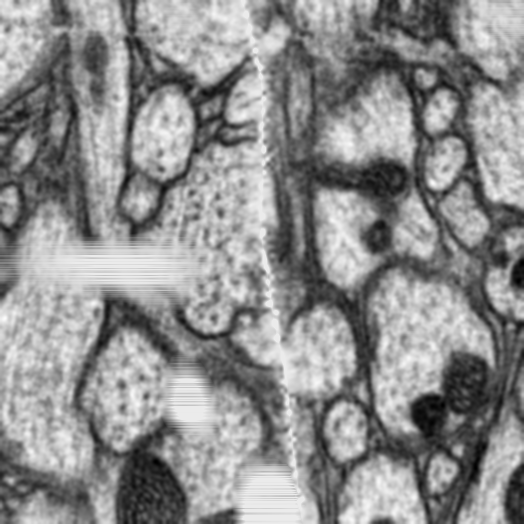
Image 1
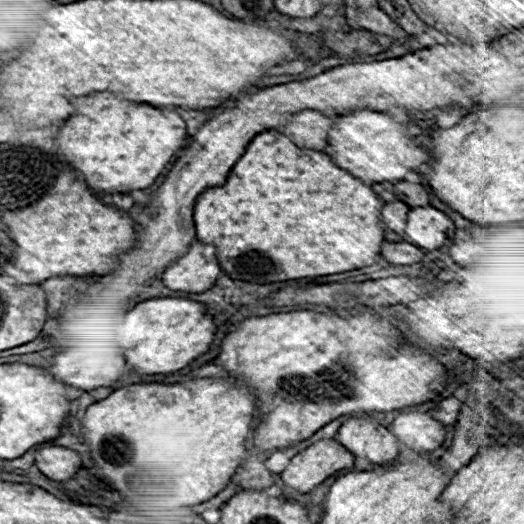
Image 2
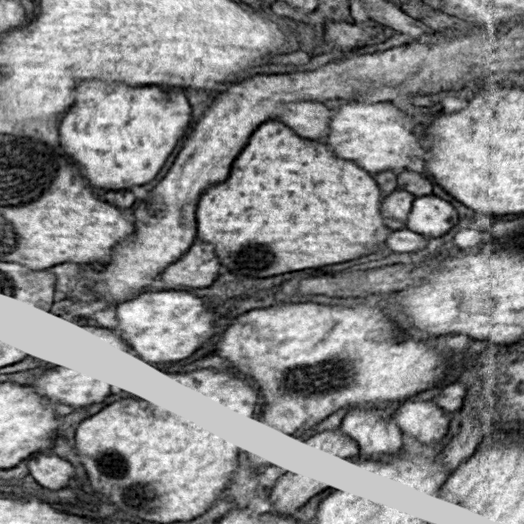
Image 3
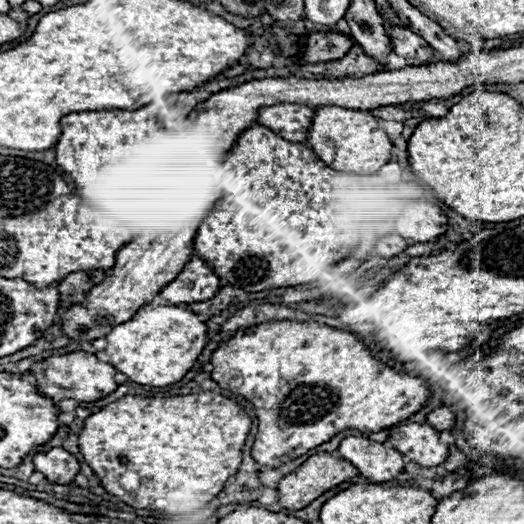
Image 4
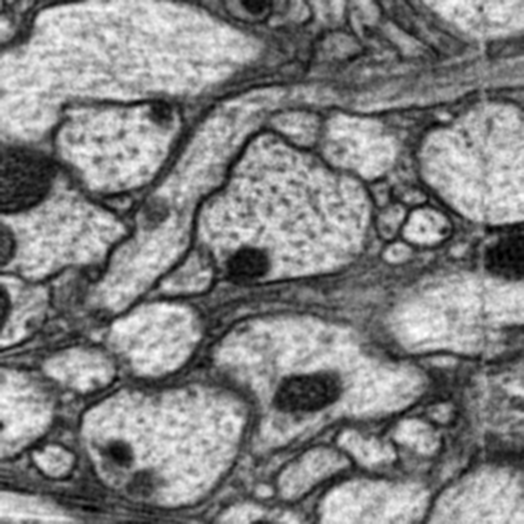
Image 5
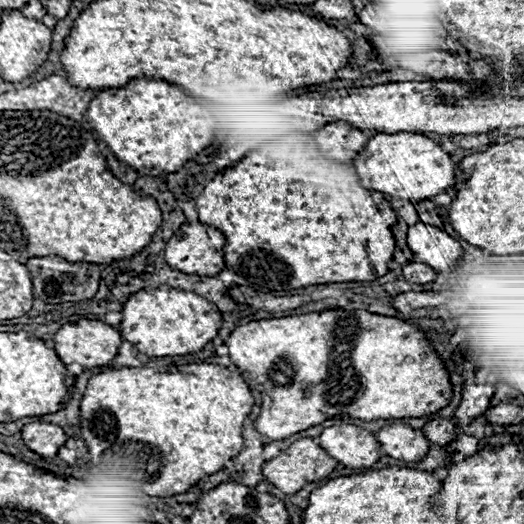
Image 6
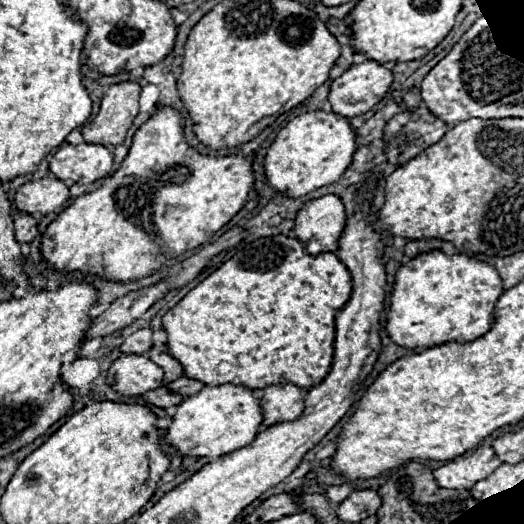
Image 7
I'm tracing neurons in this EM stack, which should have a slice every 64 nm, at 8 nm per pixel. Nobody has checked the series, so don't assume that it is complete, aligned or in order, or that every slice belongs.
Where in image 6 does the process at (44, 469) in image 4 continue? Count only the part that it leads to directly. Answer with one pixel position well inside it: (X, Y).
(44, 438)

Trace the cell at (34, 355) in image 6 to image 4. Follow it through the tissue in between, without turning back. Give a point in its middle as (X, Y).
(16, 417)

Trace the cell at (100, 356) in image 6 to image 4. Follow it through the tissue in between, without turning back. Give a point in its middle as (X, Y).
(78, 376)

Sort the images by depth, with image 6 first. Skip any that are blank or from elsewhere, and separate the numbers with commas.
6, 1, 7, 2, 3, 5, 4

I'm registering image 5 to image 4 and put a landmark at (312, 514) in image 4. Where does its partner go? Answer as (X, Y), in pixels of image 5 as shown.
(307, 509)

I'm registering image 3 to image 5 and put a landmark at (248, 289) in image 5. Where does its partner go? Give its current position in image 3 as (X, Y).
(251, 283)

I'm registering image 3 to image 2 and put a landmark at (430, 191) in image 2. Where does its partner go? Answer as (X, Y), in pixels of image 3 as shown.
(435, 180)

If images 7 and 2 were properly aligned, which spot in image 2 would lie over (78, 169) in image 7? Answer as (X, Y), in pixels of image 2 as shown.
(376, 434)

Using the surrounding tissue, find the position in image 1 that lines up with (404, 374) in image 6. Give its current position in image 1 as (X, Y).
(369, 110)

